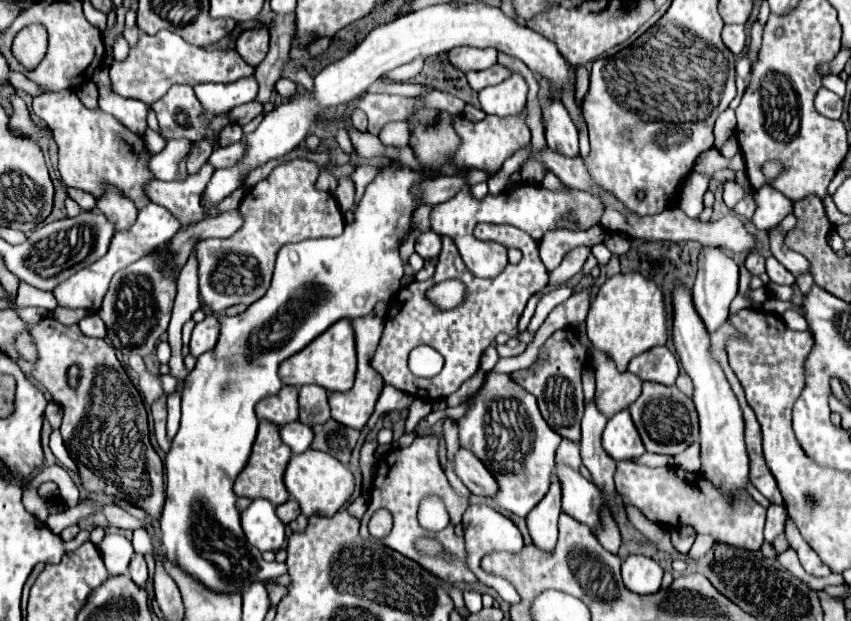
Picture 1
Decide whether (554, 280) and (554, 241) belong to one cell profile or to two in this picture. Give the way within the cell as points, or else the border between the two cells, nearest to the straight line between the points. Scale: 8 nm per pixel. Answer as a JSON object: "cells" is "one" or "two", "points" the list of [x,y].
{"cells":"two","points":[[549,273],[553,272],[553,270],[555,270],[561,264],[563,258],[574,248],[580,246],[591,247]]}

